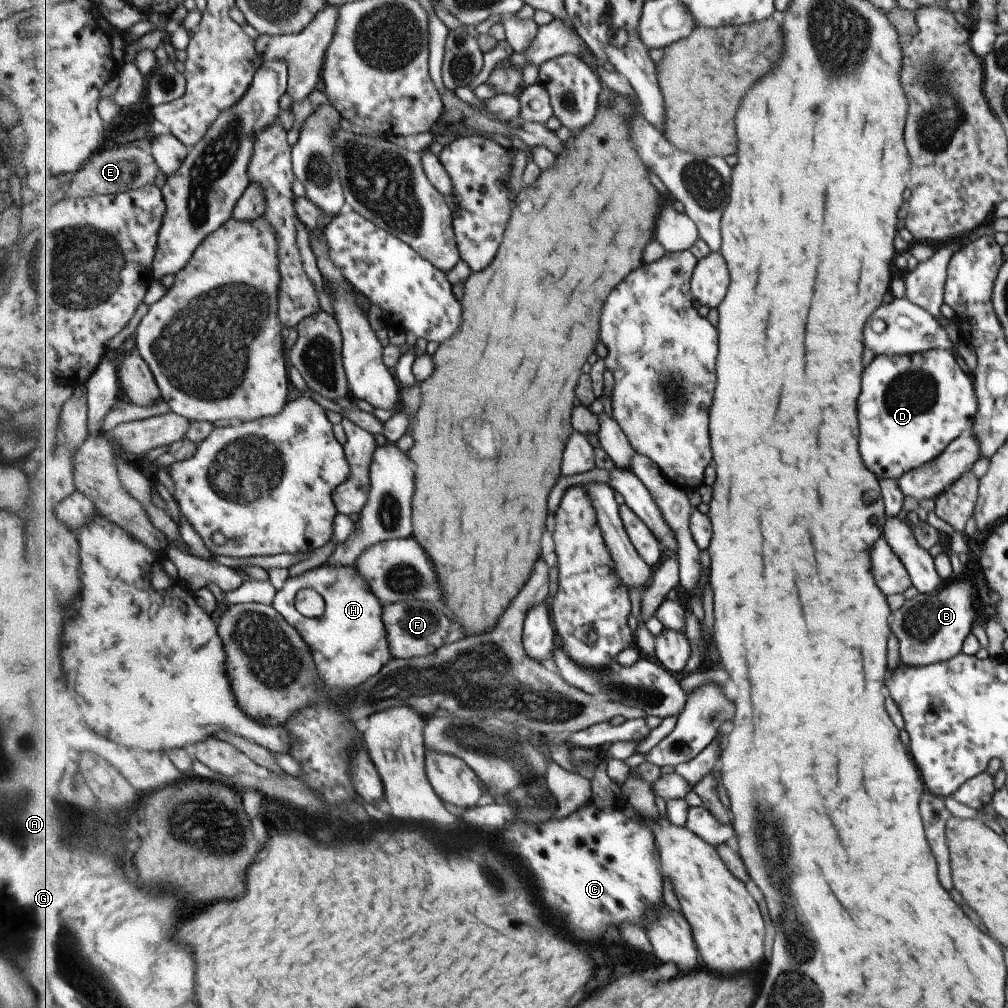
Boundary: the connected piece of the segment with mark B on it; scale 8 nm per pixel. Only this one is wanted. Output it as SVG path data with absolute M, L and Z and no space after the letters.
M967 573L945 582L935 592L918 593L905 599L899 610L891 612L893 620L889 624L889 630L897 640L900 664L927 666L953 658L971 632L980 605L977 587Z

